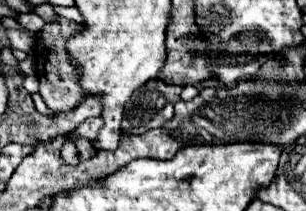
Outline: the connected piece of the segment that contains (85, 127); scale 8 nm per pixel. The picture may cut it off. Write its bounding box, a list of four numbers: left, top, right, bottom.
[72,117,102,141]

